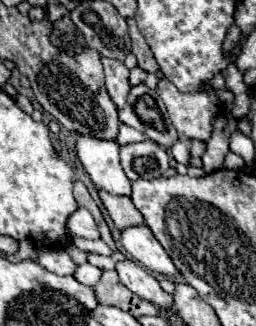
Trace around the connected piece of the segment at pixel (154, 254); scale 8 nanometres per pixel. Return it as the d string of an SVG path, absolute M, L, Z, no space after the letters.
M145 224L125 228L121 232L121 244L131 254L133 260L141 262L149 270L163 276L177 274L177 268L171 262L169 254L163 250L163 246L157 242L153 232Z

